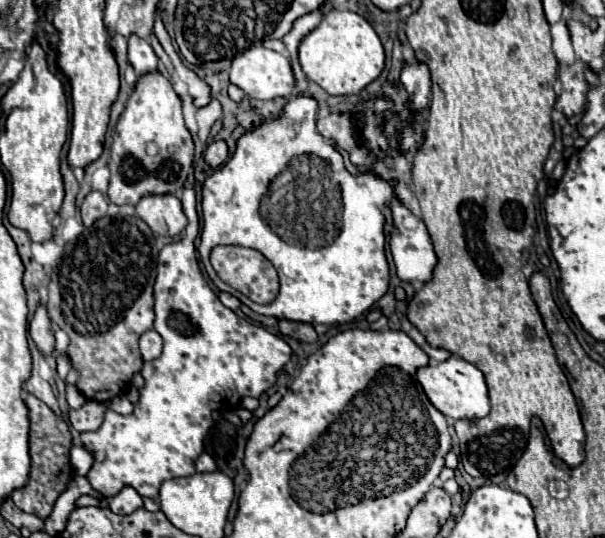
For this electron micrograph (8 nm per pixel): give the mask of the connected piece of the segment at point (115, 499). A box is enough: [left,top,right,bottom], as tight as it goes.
[109,487,143,515]

